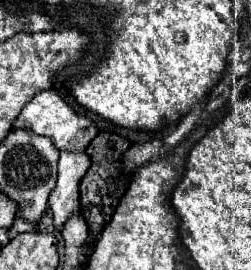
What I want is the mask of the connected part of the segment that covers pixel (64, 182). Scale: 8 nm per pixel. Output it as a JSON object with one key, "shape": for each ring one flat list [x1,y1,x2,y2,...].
{"shape":[[60,152,58,162,58,184,50,194,50,208,54,214,56,230,62,230,62,224,80,210,80,190,78,184,90,168,90,158,84,152]]}

